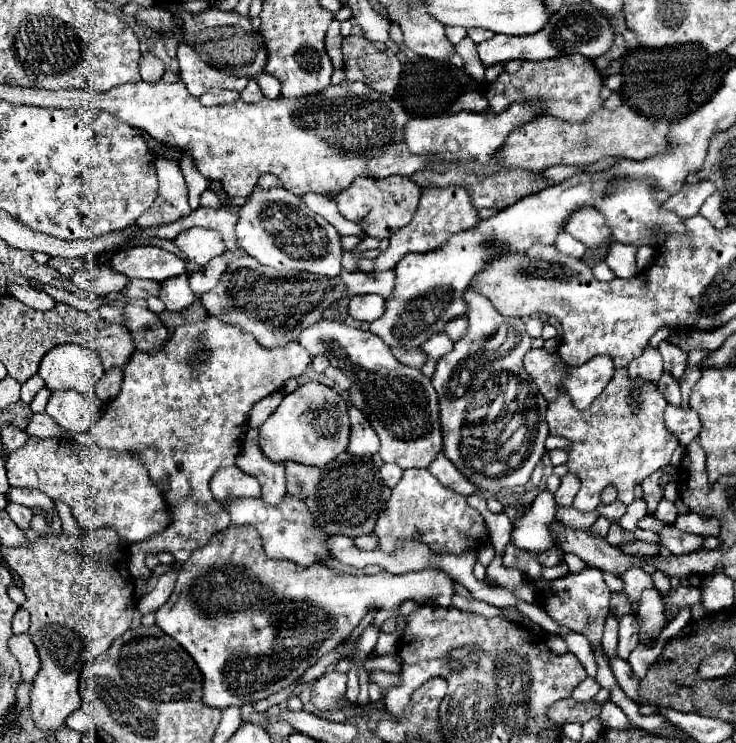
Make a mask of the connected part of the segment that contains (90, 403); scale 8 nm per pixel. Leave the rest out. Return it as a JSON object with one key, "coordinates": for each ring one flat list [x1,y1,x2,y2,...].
{"coordinates":[[59,390,51,394,45,412,71,434,87,432,103,416,103,402,75,394,75,390]]}

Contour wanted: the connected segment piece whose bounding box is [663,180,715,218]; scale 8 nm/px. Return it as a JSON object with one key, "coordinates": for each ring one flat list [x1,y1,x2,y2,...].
{"coordinates":[[707,180,697,182,695,186,683,184,683,190,679,190,679,194,673,194,669,200,663,202,663,208,675,212,681,218,689,218,689,216,695,216,699,212,703,202,713,192,715,192,715,184,711,184]]}

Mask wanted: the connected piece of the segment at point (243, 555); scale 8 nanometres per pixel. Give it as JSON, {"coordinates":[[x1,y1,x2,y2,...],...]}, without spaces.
{"coordinates":[[229,526,223,534,215,534,215,538,209,540,207,546,195,550,191,554,191,558,181,566,179,574,177,574,177,582,175,582,175,588,169,596,169,600,155,612,155,624,171,638,175,638,189,654,191,658,197,662,201,674,203,674,203,702,207,706,213,706,213,708,227,708,227,706,243,706,243,704,255,704,257,700,263,700,279,690,283,690,285,686,289,686,293,680,297,680,309,666,313,666,323,654,327,654,329,650,333,650,335,646,339,646,355,628,357,624,361,622,361,618,373,610,373,608,387,608,387,610,393,610,397,608,403,600,415,600,419,604,435,604,435,606,445,606,449,608,451,606,451,596,455,594,453,590,453,580,445,574,445,572,439,572,439,570,423,570,423,572,409,572,409,574,401,574,401,576,395,576,395,574,389,574,389,572,381,572,381,574,375,574,375,576,345,576,341,574,339,570,329,570,325,566,311,566,311,568,303,568,291,560,269,560,265,554,263,554,263,548,261,548,261,542,259,542,259,536,253,528,249,526]]}

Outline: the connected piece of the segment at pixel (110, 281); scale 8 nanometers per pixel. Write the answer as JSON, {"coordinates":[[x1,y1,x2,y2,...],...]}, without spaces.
{"coordinates":[[83,264,71,278,79,290,91,292,97,296,107,296,125,288,127,278,117,270,111,270,109,264]]}

